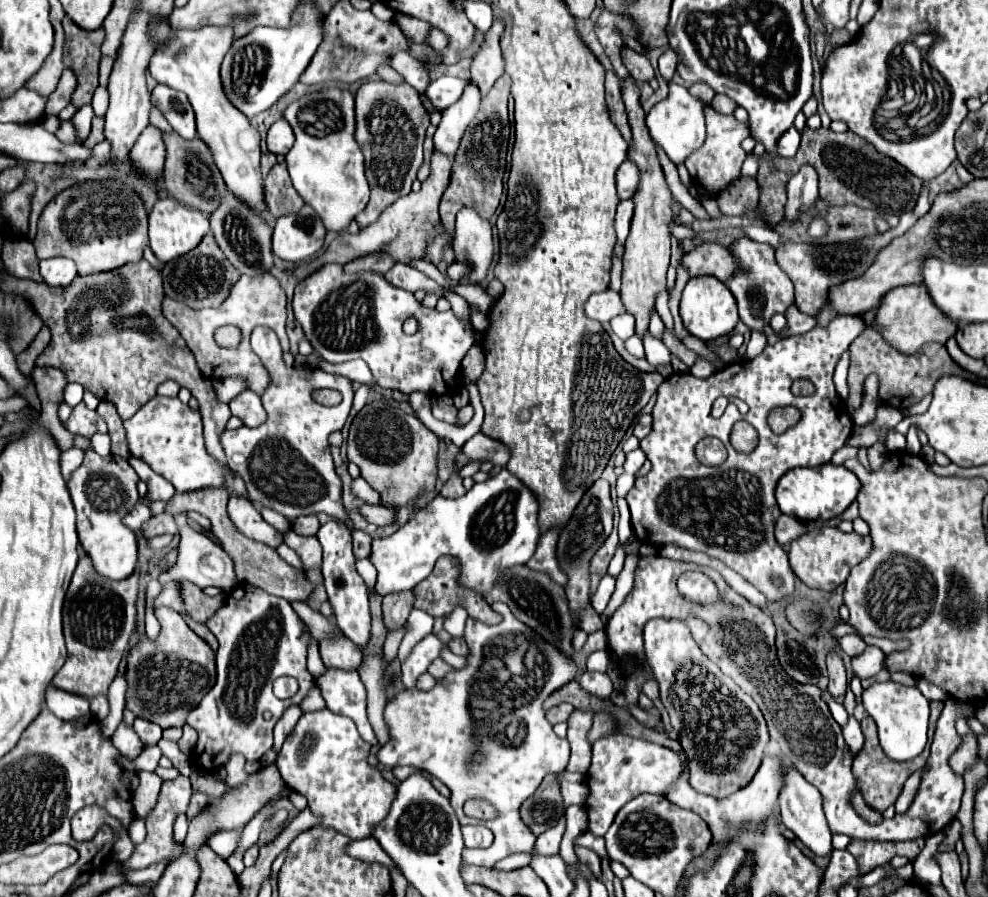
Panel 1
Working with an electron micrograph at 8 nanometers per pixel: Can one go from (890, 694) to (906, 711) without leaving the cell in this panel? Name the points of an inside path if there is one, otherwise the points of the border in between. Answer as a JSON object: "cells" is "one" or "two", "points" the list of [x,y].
{"cells":"one","points":[[909,703]]}

